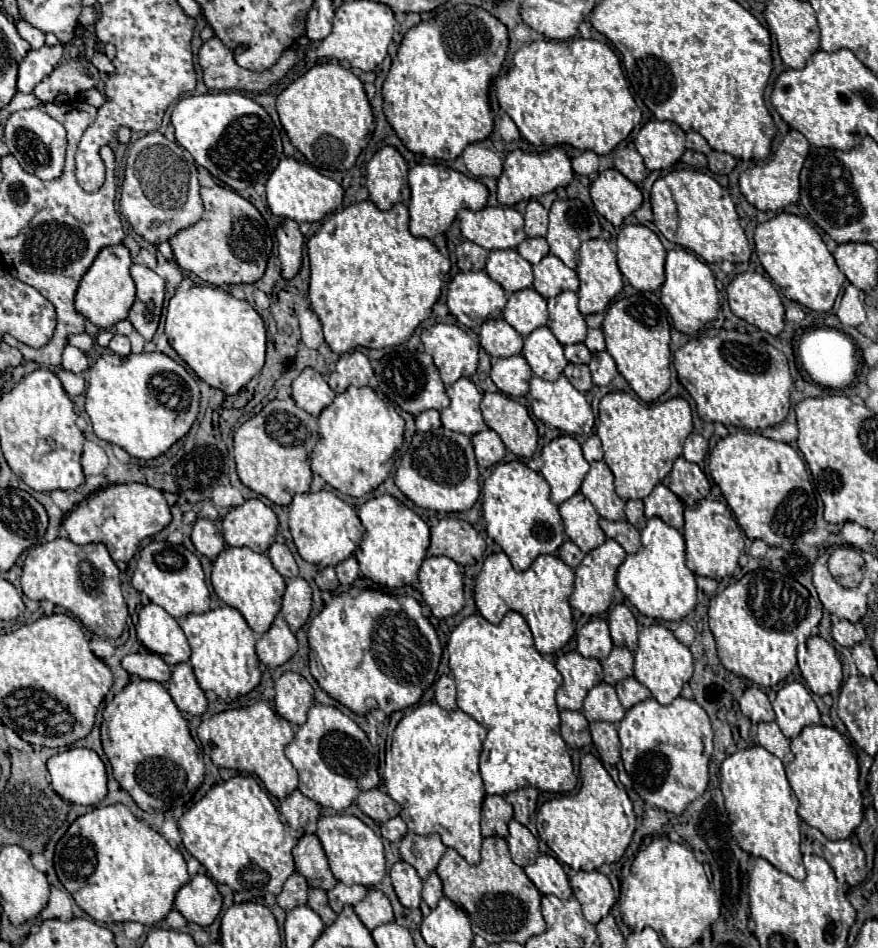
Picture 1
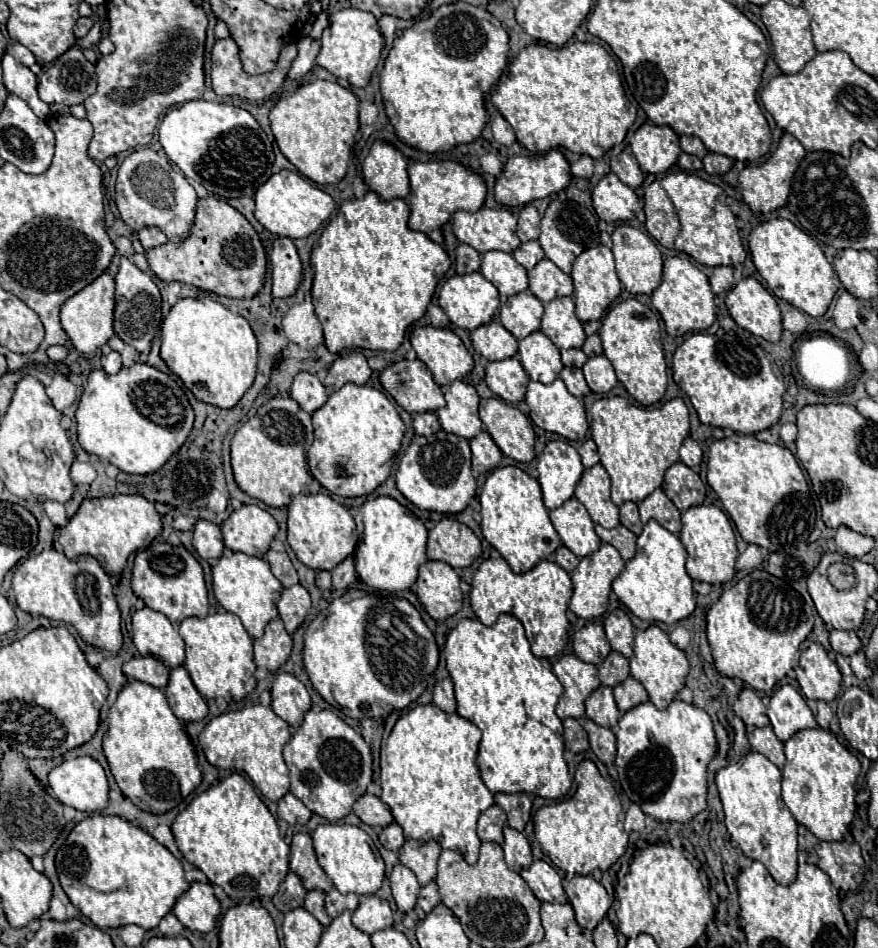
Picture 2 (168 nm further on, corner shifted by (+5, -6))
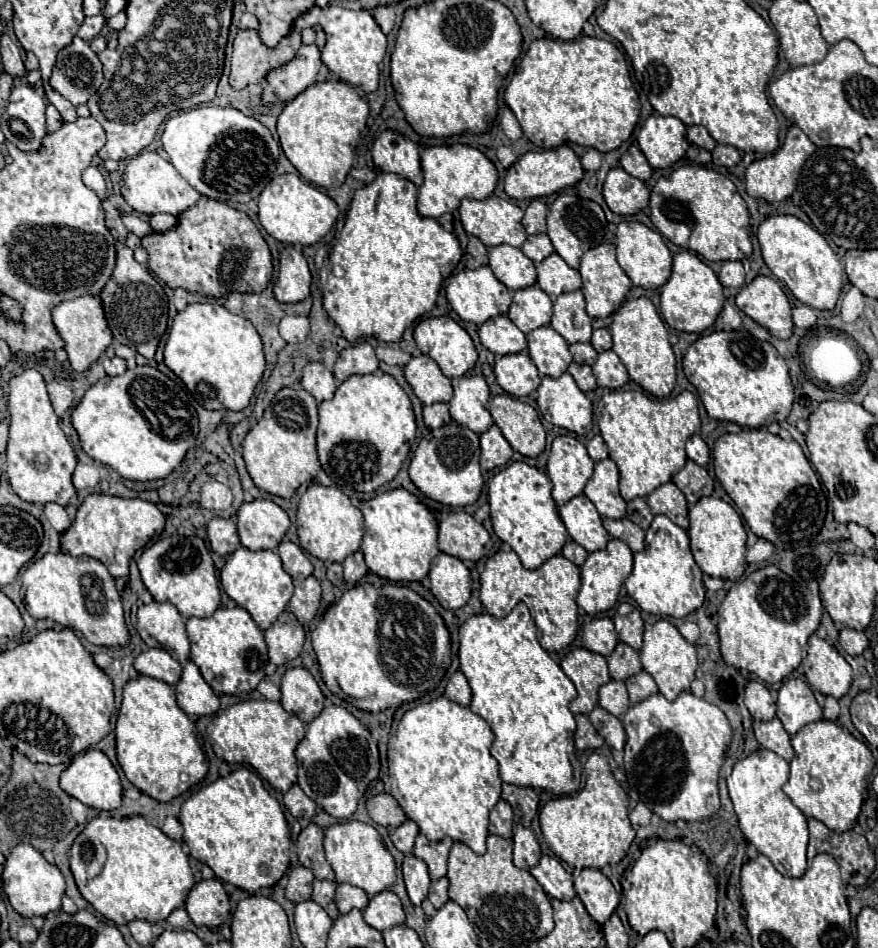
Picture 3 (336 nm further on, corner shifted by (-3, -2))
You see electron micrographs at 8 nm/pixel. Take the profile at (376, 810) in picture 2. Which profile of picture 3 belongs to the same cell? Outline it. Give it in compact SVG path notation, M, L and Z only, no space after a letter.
M381 793L367 799L367 811L369 817L383 827L399 827L407 821L407 815L389 793Z

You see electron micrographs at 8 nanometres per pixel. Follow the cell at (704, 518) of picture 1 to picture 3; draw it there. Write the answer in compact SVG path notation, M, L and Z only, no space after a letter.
M701 497L695 505L689 507L689 539L691 551L703 573L711 577L721 577L735 581L747 569L745 563L745 541L747 533L741 521L741 515L723 499L717 497Z

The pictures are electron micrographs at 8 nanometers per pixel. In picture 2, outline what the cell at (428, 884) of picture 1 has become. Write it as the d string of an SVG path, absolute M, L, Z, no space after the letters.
M431 881L427 883L425 887L421 887L421 895L419 895L419 907L425 911L425 913L431 913L431 909L435 905L439 905L439 889L437 889L437 883Z

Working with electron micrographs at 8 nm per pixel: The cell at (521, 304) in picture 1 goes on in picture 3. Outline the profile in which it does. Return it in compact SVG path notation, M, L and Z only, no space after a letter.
M537 285L519 289L513 295L513 303L509 307L507 317L523 331L531 333L533 329L541 325L549 325L551 321L551 299L545 291L541 291Z

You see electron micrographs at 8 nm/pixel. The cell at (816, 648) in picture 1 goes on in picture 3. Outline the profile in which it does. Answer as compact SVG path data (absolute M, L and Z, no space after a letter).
M817 635L809 637L807 657L803 659L801 665L807 683L823 695L839 699L851 687L853 681L851 665L839 655L835 647L831 647L825 639L819 639Z

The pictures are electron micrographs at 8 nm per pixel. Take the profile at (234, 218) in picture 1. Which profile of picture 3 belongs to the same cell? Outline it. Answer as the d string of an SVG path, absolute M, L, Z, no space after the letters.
M201 197L177 217L177 225L165 233L145 235L141 247L149 253L149 269L171 289L185 289L203 297L229 293L261 293L273 273L271 253L255 223L241 211Z

